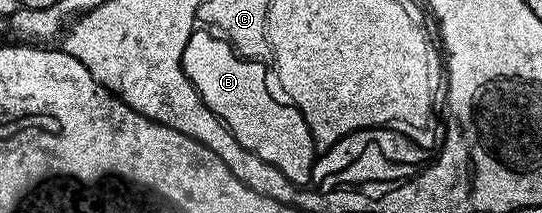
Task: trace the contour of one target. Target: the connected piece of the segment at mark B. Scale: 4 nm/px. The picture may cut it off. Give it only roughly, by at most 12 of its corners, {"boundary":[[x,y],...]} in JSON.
{"boundary":[[209,29],[181,62],[241,147],[295,186],[313,134],[269,92],[265,65]]}

